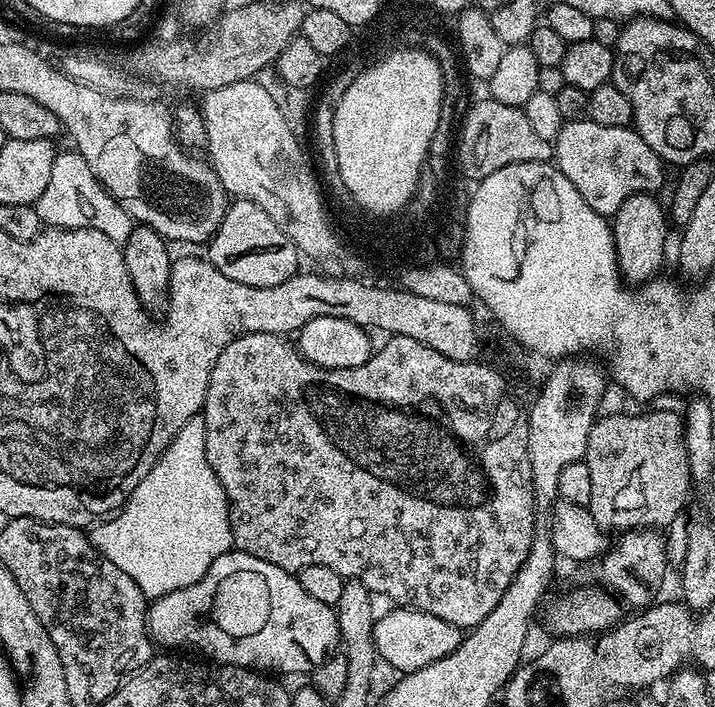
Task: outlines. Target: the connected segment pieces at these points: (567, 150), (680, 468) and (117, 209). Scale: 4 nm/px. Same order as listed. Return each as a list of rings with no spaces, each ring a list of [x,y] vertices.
[[[590,119],[569,120],[554,141],[554,163],[560,173],[582,194],[586,206],[600,216],[615,216],[618,206],[639,192],[659,193],[664,184],[665,161],[650,150],[635,127],[598,126]]]
[[[679,411],[644,412],[641,416],[627,416],[624,412],[617,416],[601,415],[590,426],[590,438],[586,438],[583,462],[590,470],[588,513],[605,530],[667,529],[677,523],[676,515],[683,510],[688,500],[688,491],[694,488],[684,441],[684,417]]]
[[[75,150],[57,151],[54,158],[54,170],[50,170],[50,182],[46,182],[46,190],[36,199],[34,205],[41,225],[50,228],[93,228],[102,230],[106,238],[115,244],[123,245],[124,240],[132,232],[134,221],[122,210],[122,206],[94,178],[90,166],[86,166],[86,158]]]

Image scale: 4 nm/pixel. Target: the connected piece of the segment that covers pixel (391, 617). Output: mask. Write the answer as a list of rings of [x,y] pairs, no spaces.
[[[403,606],[393,607],[374,626],[372,640],[376,643],[376,655],[392,668],[397,668],[397,673],[413,672],[438,658],[456,650],[463,641],[463,631],[432,614],[419,612],[416,608]]]

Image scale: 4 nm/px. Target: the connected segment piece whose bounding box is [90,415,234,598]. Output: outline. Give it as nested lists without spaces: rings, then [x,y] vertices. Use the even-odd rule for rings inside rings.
[[[203,415],[190,418],[182,430],[170,442],[170,446],[158,458],[158,462],[134,486],[123,508],[111,518],[105,518],[91,529],[92,545],[122,574],[130,574],[142,590],[145,598],[165,596],[174,590],[182,590],[198,582],[210,570],[210,566],[222,554],[233,551],[232,524],[228,521],[228,499],[214,474],[210,462],[206,462],[206,426]]]

